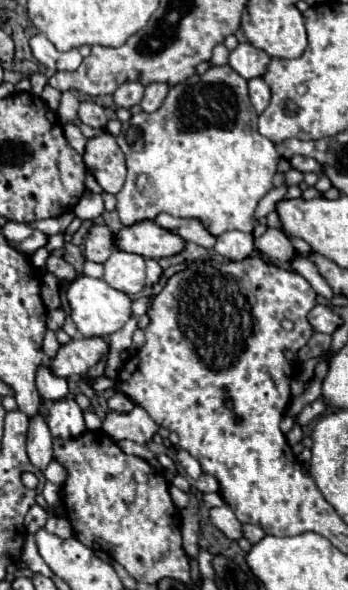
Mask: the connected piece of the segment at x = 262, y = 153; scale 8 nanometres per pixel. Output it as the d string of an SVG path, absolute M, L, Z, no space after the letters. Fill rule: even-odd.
M230 65L210 67L204 75L192 75L170 87L162 107L154 113L140 111L138 115L132 115L129 110L121 108L116 114L122 123L118 145L124 151L128 165L126 183L116 195L116 211L124 225L154 219L158 213L168 213L172 217L198 219L214 237L232 229L244 233L252 231L254 209L272 189L272 175L276 173L280 155L270 139L258 135L258 113L248 99L246 79L242 79Z

